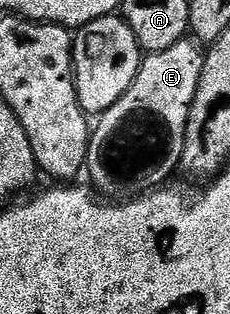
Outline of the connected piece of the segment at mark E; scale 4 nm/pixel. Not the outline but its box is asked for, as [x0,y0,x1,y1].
[85,39,206,203]

